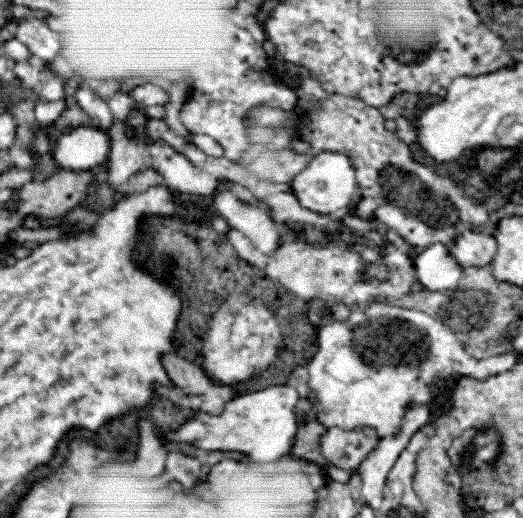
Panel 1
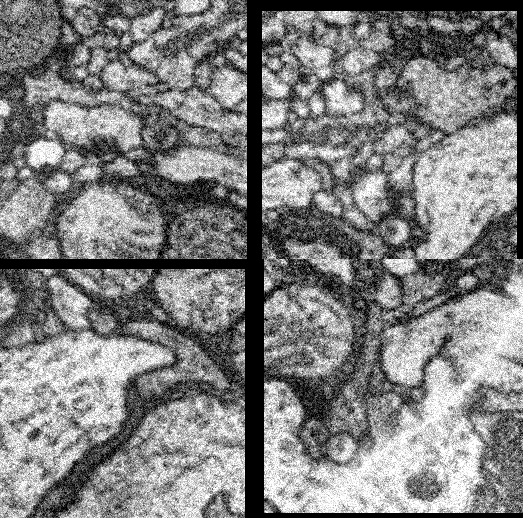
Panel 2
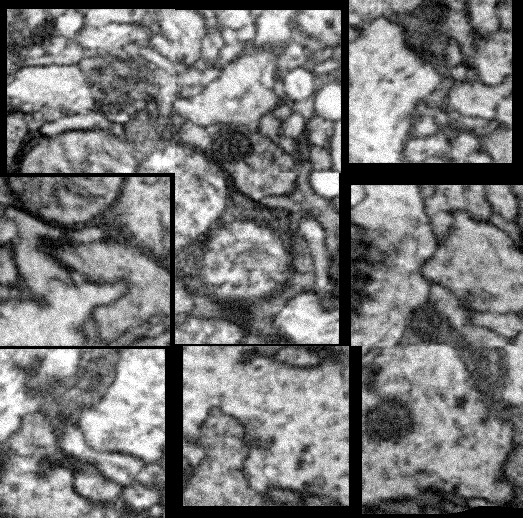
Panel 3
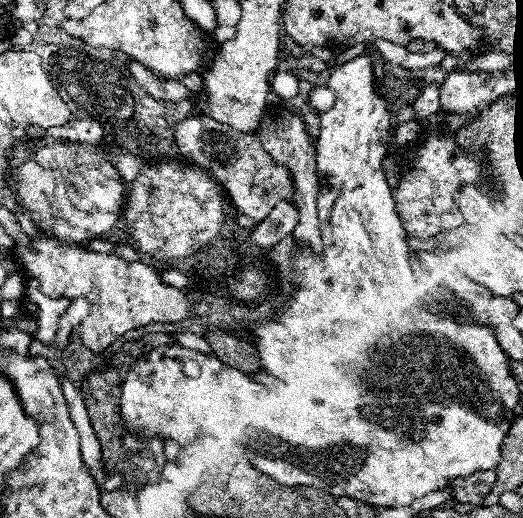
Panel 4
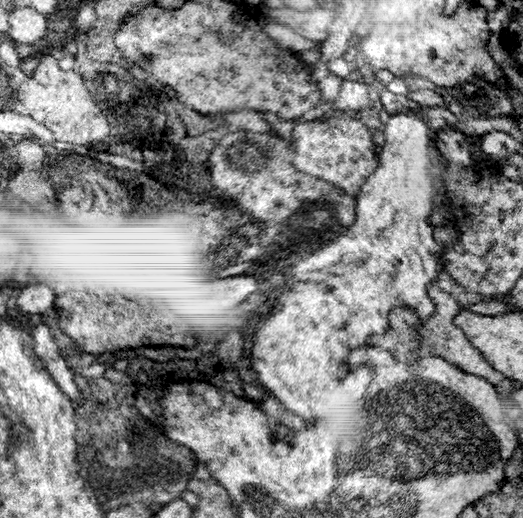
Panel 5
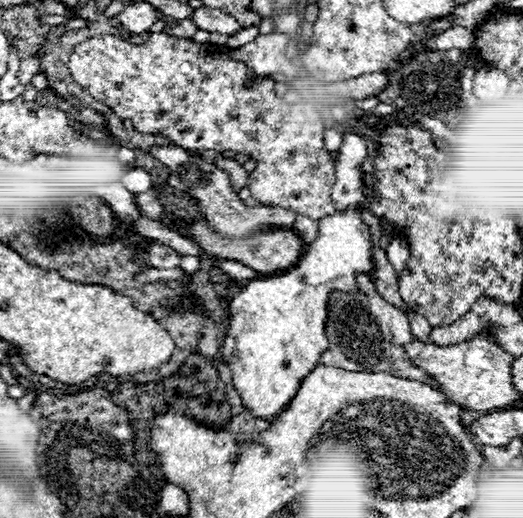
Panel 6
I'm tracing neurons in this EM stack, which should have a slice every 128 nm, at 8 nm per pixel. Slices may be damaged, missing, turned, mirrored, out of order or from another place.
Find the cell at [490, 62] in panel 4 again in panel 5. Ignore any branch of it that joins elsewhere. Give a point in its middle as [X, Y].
[425, 97]

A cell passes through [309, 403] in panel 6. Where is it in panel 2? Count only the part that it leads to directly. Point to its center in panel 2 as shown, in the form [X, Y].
[184, 453]

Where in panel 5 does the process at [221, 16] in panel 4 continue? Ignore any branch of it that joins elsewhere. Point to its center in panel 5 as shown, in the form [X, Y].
[311, 25]

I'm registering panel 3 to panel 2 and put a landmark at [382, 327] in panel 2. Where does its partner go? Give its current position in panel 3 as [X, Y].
[322, 246]

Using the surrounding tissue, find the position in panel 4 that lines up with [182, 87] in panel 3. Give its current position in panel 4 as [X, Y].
[165, 93]

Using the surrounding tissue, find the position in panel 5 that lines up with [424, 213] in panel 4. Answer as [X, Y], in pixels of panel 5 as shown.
[477, 268]

